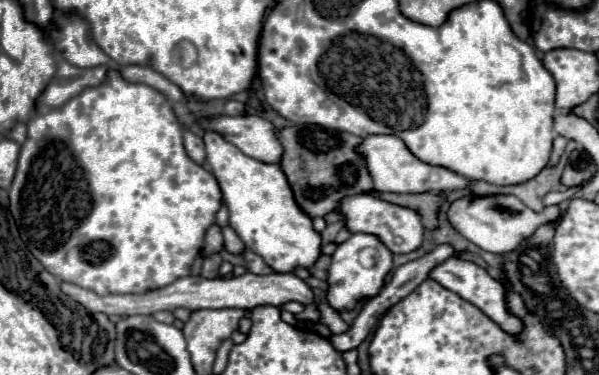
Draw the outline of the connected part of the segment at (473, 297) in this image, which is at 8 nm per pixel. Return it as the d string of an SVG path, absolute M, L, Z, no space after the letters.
M449 257L445 263L437 265L433 271L431 271L431 279L435 279L437 283L441 283L443 287L451 289L453 293L457 293L459 297L463 297L465 301L473 303L475 307L479 307L489 319L493 319L505 333L509 335L519 335L525 325L523 325L523 319L513 315L509 309L507 309L507 291L503 287L501 281L493 279L483 267L471 263L471 261L463 261L459 257Z

